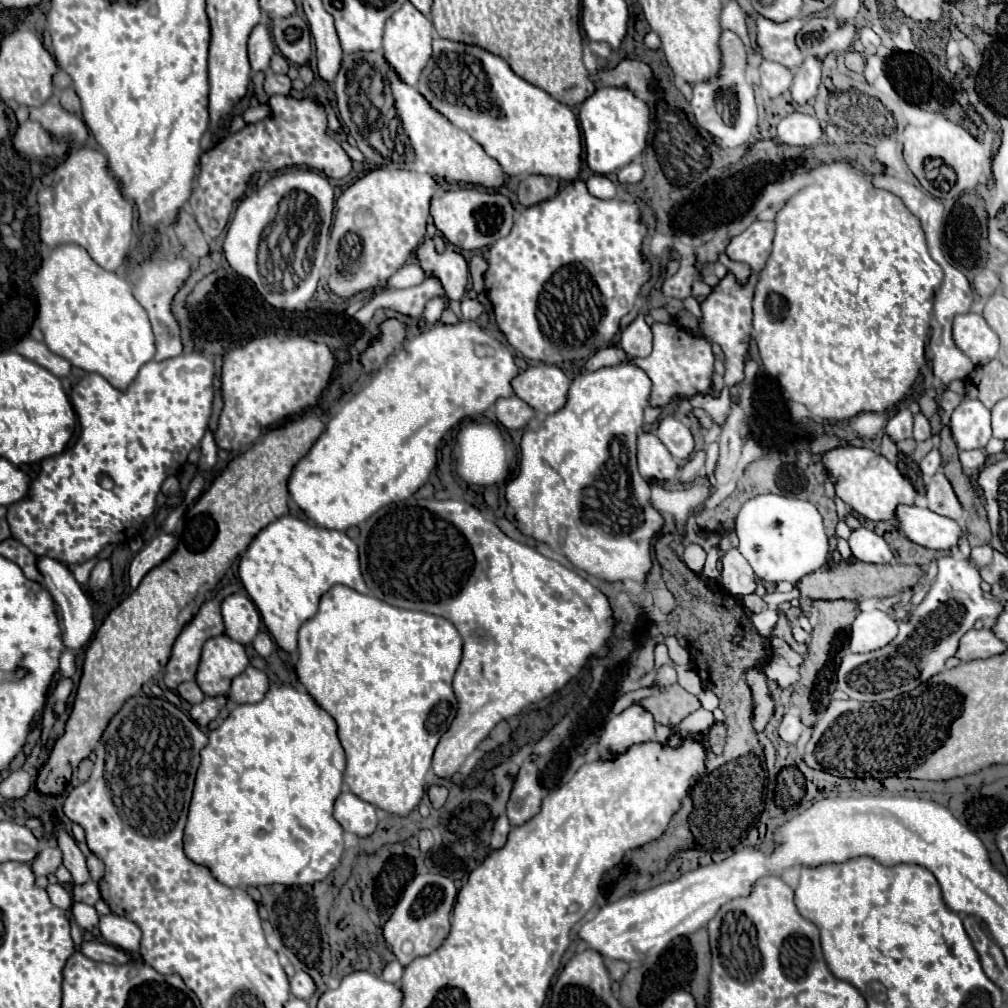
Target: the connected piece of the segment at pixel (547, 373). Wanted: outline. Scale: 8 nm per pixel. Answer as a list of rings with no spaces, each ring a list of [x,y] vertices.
[[[534,365],[512,379],[512,389],[516,397],[528,403],[534,411],[550,415],[556,413],[566,403],[566,393],[570,379],[554,365]]]

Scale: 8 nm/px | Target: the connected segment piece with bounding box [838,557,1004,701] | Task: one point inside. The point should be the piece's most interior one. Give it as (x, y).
(955, 602)

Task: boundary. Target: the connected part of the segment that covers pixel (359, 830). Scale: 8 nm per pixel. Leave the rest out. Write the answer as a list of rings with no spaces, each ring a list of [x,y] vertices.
[[[342,791],[334,801],[334,817],[344,827],[344,831],[356,833],[358,837],[366,837],[376,829],[376,809],[374,805],[358,799],[350,791]]]

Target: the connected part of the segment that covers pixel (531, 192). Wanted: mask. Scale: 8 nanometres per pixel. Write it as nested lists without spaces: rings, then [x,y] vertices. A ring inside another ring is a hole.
[[[530,175],[524,181],[520,181],[518,185],[518,201],[524,207],[542,203],[550,197],[554,197],[558,193],[558,179],[554,177],[542,177],[542,175]]]

